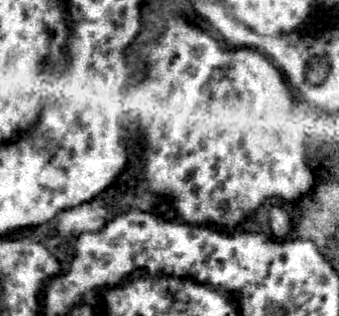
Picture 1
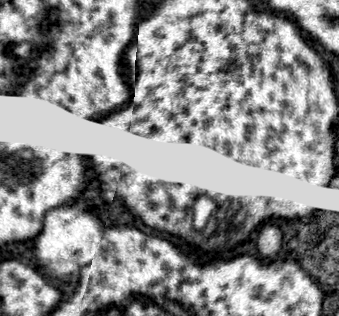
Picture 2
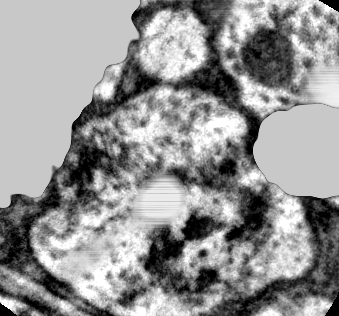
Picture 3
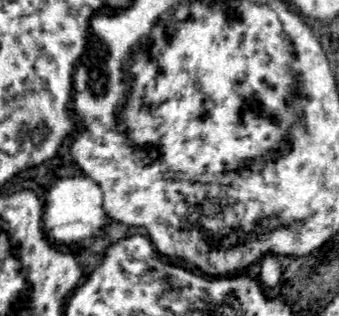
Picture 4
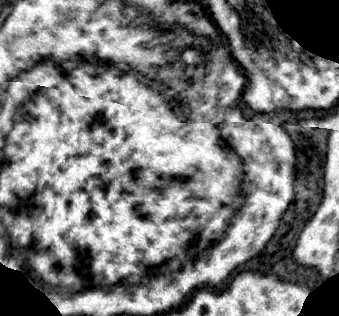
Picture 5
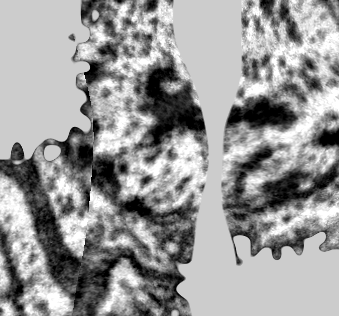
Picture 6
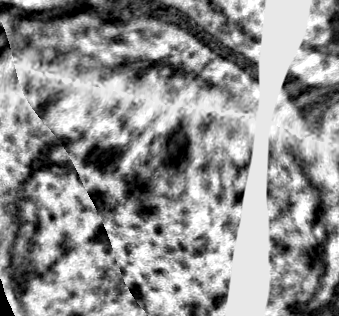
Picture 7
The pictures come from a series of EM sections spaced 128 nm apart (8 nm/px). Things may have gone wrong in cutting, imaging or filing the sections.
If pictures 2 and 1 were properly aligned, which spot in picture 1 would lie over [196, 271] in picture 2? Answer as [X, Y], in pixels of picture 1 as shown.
[213, 260]

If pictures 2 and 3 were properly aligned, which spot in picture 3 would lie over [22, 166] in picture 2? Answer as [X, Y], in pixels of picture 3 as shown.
[267, 61]

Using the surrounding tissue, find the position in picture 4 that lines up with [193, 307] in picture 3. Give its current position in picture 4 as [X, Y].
[275, 46]

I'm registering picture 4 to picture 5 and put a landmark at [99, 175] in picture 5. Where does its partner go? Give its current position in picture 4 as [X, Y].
[212, 88]

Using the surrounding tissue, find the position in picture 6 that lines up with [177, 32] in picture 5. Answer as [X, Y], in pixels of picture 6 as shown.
[256, 238]

